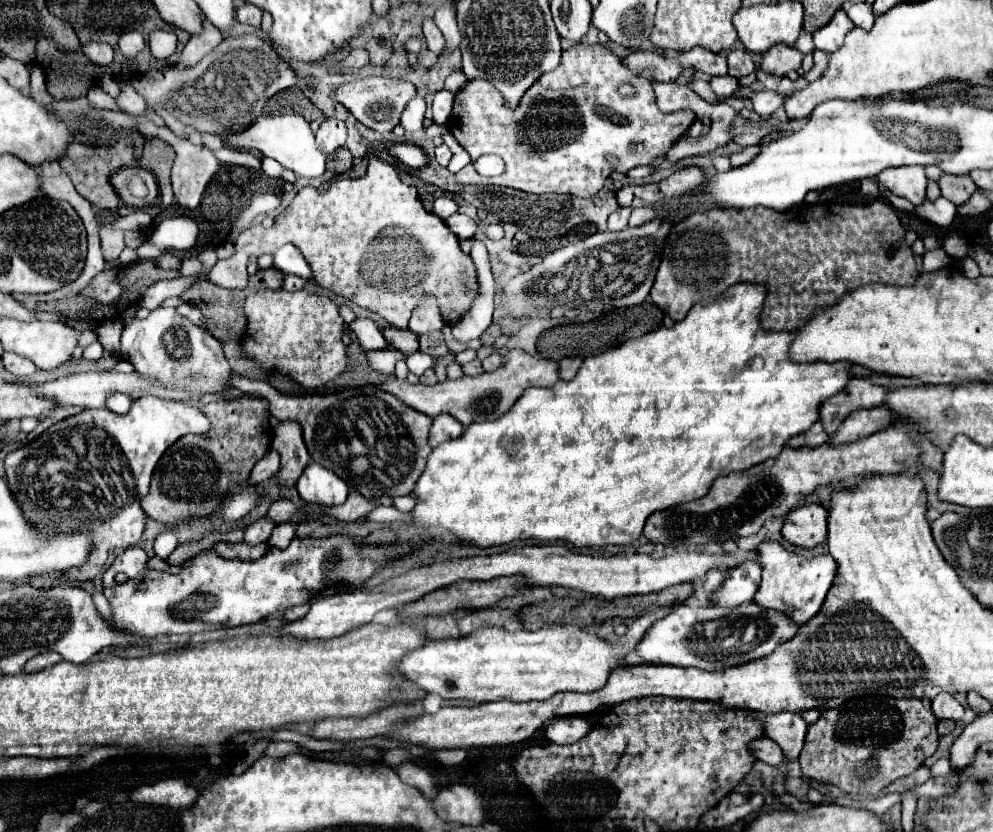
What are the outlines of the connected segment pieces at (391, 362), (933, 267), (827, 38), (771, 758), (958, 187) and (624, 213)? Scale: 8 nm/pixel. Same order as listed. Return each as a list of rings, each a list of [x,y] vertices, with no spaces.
[[[389,349],[389,351],[371,351],[367,353],[367,361],[369,365],[379,371],[379,373],[385,373],[385,375],[393,375],[395,371],[395,363],[403,359],[403,353],[397,351],[397,349]]]
[[[942,247],[926,251],[923,255],[923,272],[932,272],[942,268],[948,268],[952,264],[950,257]]]
[[[837,11],[835,17],[821,29],[817,29],[813,33],[813,41],[815,41],[815,49],[833,53],[843,45],[843,37],[847,31],[851,31],[855,25],[851,23],[851,19],[845,15],[845,11]]]
[[[763,737],[755,743],[751,743],[751,751],[759,761],[765,761],[767,765],[779,767],[781,763],[785,763],[785,755],[783,755],[781,747],[775,741],[771,741],[769,737]]]
[[[943,175],[939,181],[943,197],[953,201],[955,205],[963,205],[977,189],[969,175]]]
[[[617,207],[617,209],[609,215],[609,231],[621,231],[621,229],[625,229],[631,211],[633,211],[631,207]]]

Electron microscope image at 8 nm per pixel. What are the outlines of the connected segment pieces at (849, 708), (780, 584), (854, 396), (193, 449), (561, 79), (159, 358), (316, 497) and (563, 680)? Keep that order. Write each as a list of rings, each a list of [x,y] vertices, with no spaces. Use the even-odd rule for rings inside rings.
[[[863,695],[843,707],[827,709],[817,723],[809,725],[799,763],[809,779],[833,783],[845,793],[877,795],[891,781],[923,765],[937,751],[937,739],[937,719],[927,699]]]
[[[765,541],[757,547],[757,551],[759,551],[759,563],[763,565],[763,581],[755,595],[755,603],[767,609],[783,611],[791,615],[791,619],[795,619],[795,623],[799,625],[815,617],[823,607],[823,601],[837,577],[835,559],[829,553],[803,557],[799,553],[787,551],[777,541]]]
[[[851,379],[847,387],[835,395],[831,395],[827,401],[819,407],[819,419],[823,421],[829,435],[837,431],[837,425],[857,407],[875,407],[875,403],[885,401],[885,389],[879,385],[873,385],[865,379]]]
[[[243,395],[233,403],[207,403],[201,409],[211,419],[211,431],[205,435],[185,435],[175,441],[159,459],[149,493],[139,501],[143,511],[163,525],[179,523],[193,515],[207,515],[217,509],[219,497],[223,497],[231,479],[245,479],[257,459],[271,447],[269,403],[265,399]]]
[[[577,43],[575,47],[563,51],[561,65],[555,71],[541,75],[539,81],[535,81],[533,87],[525,91],[515,109],[509,109],[505,105],[503,95],[495,91],[495,87],[489,81],[467,81],[465,87],[455,95],[447,127],[451,135],[459,141],[459,145],[471,155],[471,163],[455,175],[457,183],[461,185],[501,185],[537,195],[565,193],[575,197],[593,197],[603,187],[611,171],[627,173],[633,167],[649,165],[651,161],[665,157],[673,143],[677,143],[687,133],[695,119],[695,113],[689,109],[675,113],[659,111],[651,81],[643,75],[633,75],[621,63],[621,59],[615,53],[611,53],[611,49],[607,49],[605,45]],[[625,83],[635,87],[635,95],[625,97],[619,93],[619,87]],[[485,153],[495,153],[505,161],[505,173],[501,177],[481,177],[475,171],[473,163]],[[609,155],[617,159],[615,165],[607,159]]]
[[[157,307],[147,319],[133,319],[121,333],[121,355],[133,363],[141,375],[157,377],[163,383],[175,381],[183,375],[199,375],[203,379],[205,393],[217,393],[223,387],[223,379],[231,373],[231,367],[221,351],[221,343],[189,319],[177,313],[177,309]]]
[[[309,463],[303,469],[303,475],[297,479],[295,487],[301,499],[320,505],[343,505],[349,493],[343,479],[317,463]]]
[[[553,625],[539,631],[507,631],[499,627],[485,627],[461,639],[429,639],[423,649],[413,651],[411,655],[405,655],[401,659],[399,671],[427,693],[439,693],[443,699],[471,699],[479,703],[507,699],[513,703],[521,703],[533,699],[549,699],[561,691],[587,693],[603,689],[613,669],[643,663],[643,659],[639,659],[635,651],[623,653],[623,649],[625,647],[601,639],[595,633],[587,633],[577,625]]]

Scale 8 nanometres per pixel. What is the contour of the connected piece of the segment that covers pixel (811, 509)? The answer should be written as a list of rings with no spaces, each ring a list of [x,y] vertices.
[[[801,505],[785,515],[781,535],[797,547],[815,547],[827,539],[827,511],[821,505]]]

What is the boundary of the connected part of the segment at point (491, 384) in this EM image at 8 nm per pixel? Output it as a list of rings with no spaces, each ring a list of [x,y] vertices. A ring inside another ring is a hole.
[[[511,349],[503,357],[501,367],[491,373],[481,373],[475,377],[463,375],[457,381],[447,379],[445,383],[437,383],[437,385],[421,385],[421,383],[411,385],[397,377],[389,377],[387,381],[377,383],[377,387],[385,393],[395,395],[399,401],[403,401],[405,405],[409,405],[411,409],[415,409],[419,413],[425,413],[429,417],[435,417],[439,413],[449,413],[459,423],[463,423],[463,427],[469,427],[471,423],[495,421],[495,419],[503,417],[515,405],[515,401],[521,397],[521,393],[527,387],[551,387],[557,381],[559,381],[557,361],[545,359],[541,355],[529,355],[523,349]]]

